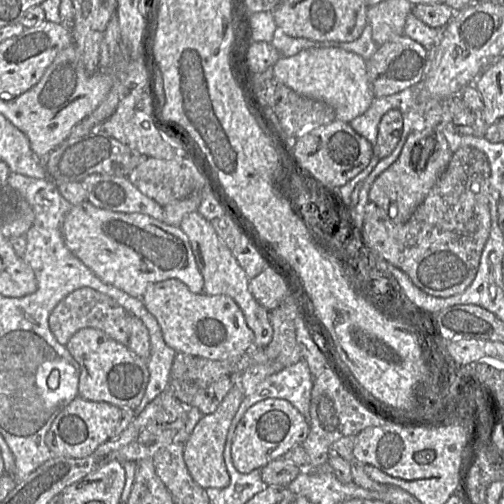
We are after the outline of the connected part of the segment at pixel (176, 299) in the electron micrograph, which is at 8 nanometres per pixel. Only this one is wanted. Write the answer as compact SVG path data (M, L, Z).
M177 279L147 286L142 302L156 319L166 345L176 353L223 361L239 358L253 347L254 334L235 301L225 295L193 294Z

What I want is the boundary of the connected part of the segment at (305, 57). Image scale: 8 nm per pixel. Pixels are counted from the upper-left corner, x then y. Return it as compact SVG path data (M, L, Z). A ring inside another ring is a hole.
M339 47L308 48L291 57L281 57L273 66L274 78L296 93L330 105L337 120L349 123L362 115L372 104L374 94L368 80L366 60L360 55Z

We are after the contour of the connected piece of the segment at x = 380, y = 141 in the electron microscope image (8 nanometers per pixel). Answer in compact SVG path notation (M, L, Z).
M397 109L388 111L380 120L373 155L380 160L390 155L400 141L402 129L402 113Z

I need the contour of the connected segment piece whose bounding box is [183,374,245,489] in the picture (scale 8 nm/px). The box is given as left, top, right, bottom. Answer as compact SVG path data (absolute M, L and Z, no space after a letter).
M233 374L231 389L211 414L203 415L184 443L184 461L192 479L203 489L224 488L230 478L223 459L224 446L230 424L244 398L240 374Z

